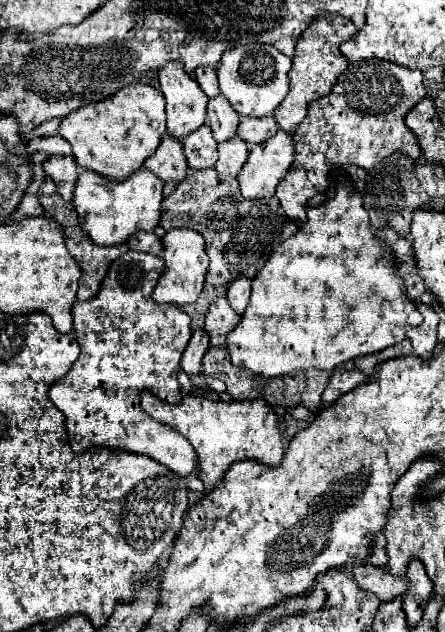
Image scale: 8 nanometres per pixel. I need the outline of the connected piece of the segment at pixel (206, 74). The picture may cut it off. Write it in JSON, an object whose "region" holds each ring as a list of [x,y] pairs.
{"region":[[[198,67],[194,71],[194,77],[198,81],[198,85],[202,87],[202,91],[208,95],[208,97],[216,97],[220,95],[220,89],[218,89],[218,79],[216,79],[216,69],[214,67]]]}

